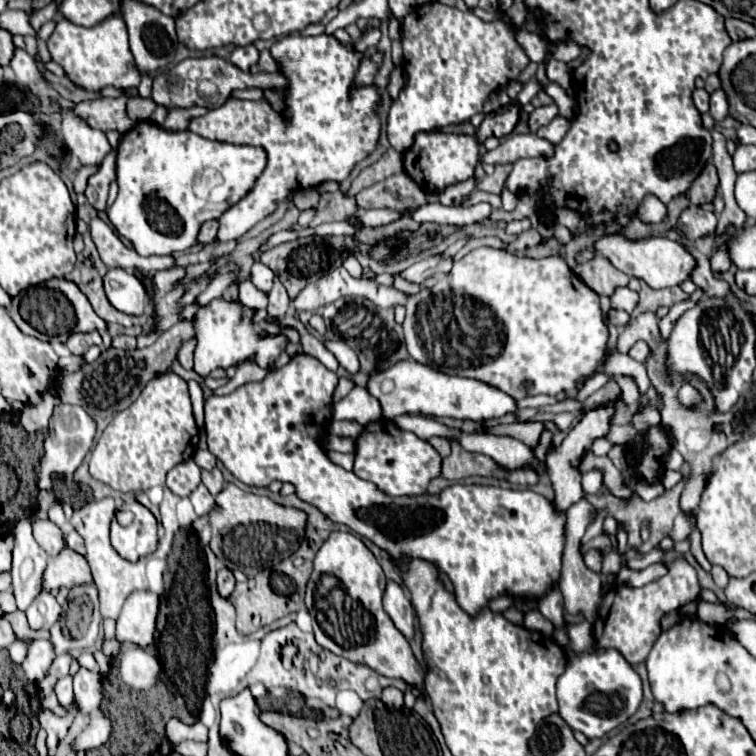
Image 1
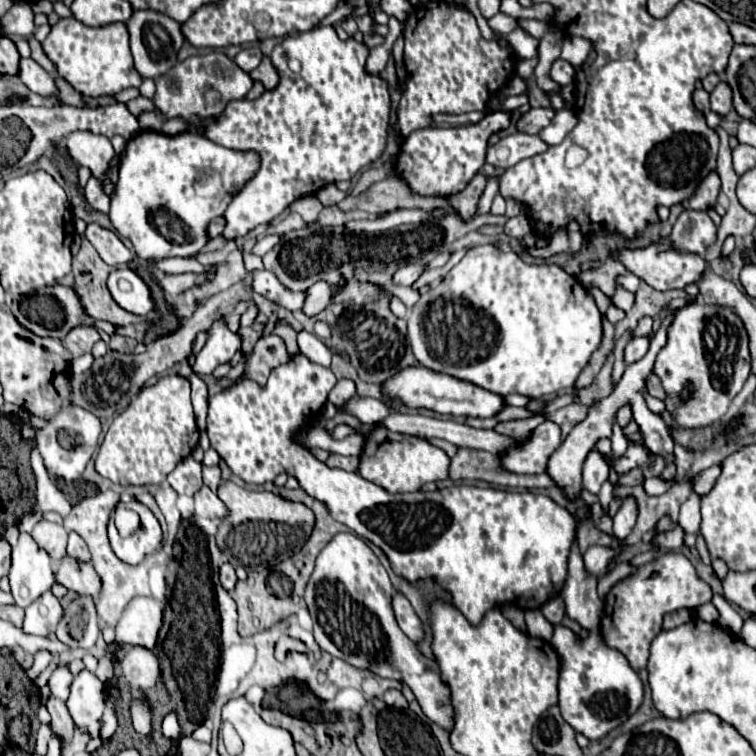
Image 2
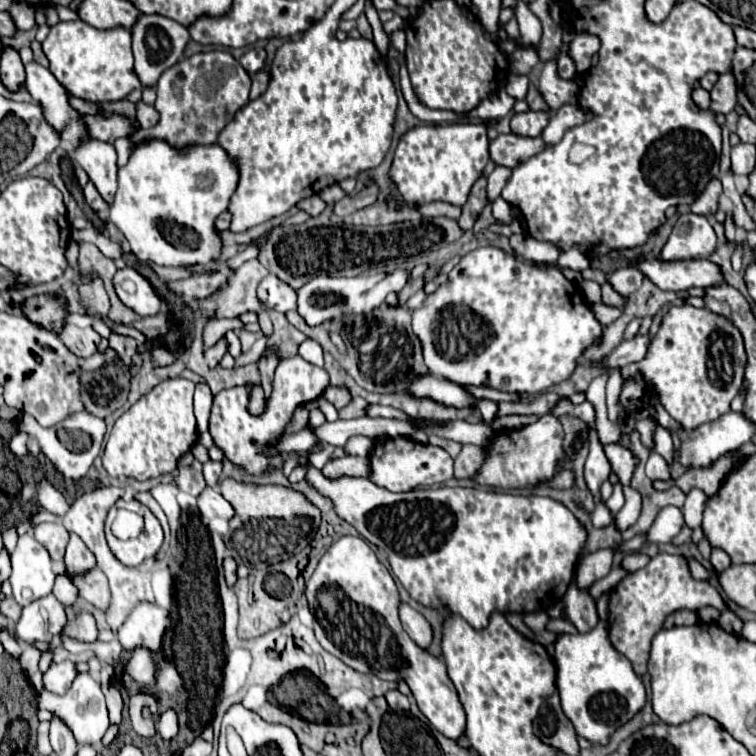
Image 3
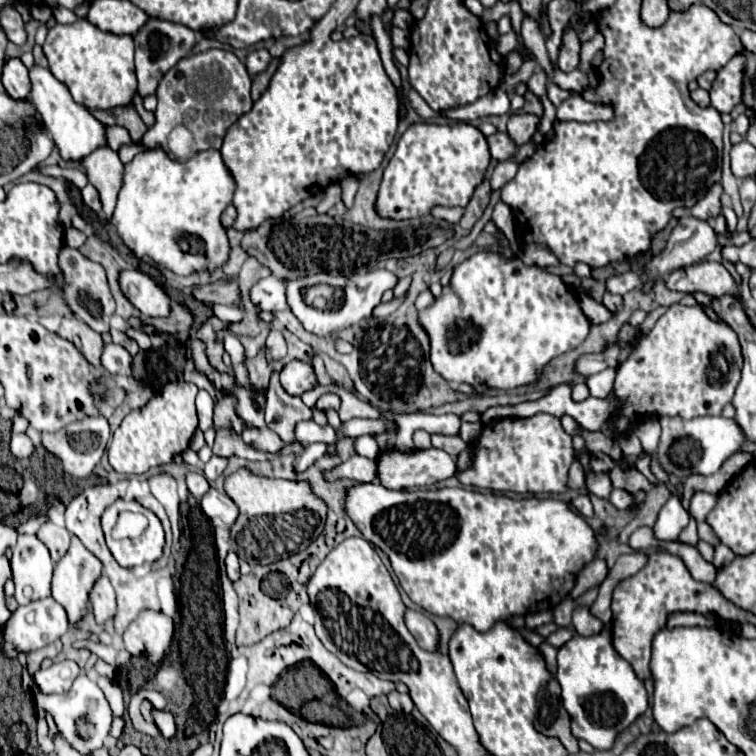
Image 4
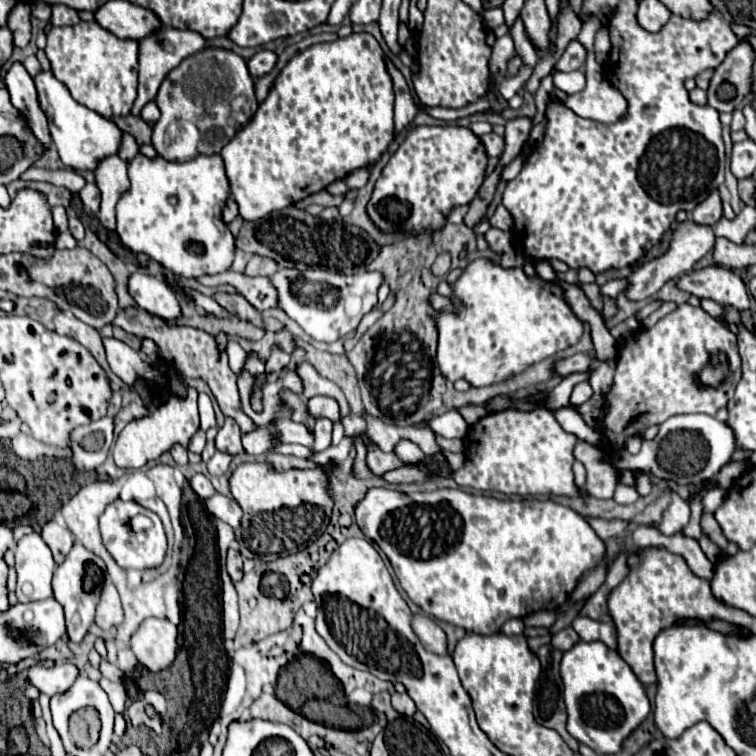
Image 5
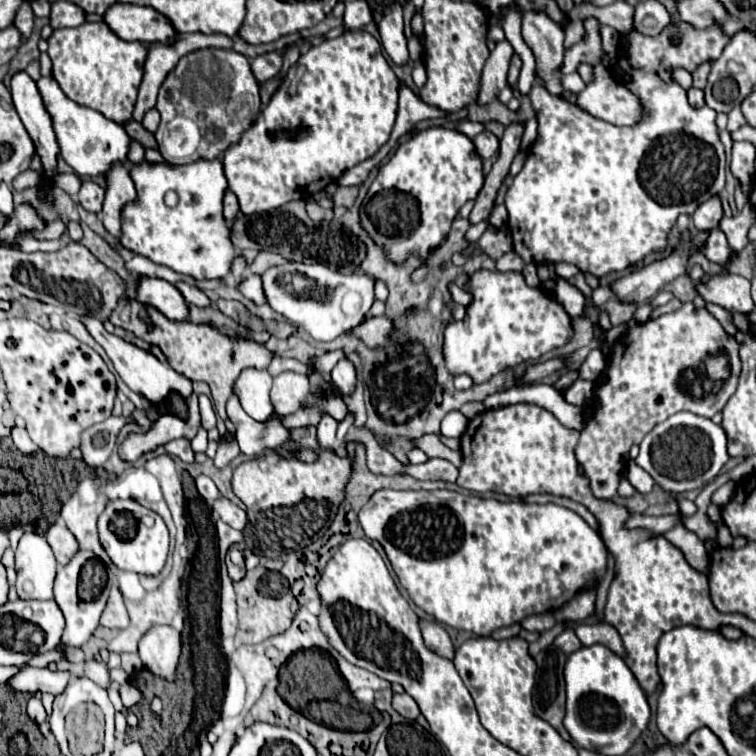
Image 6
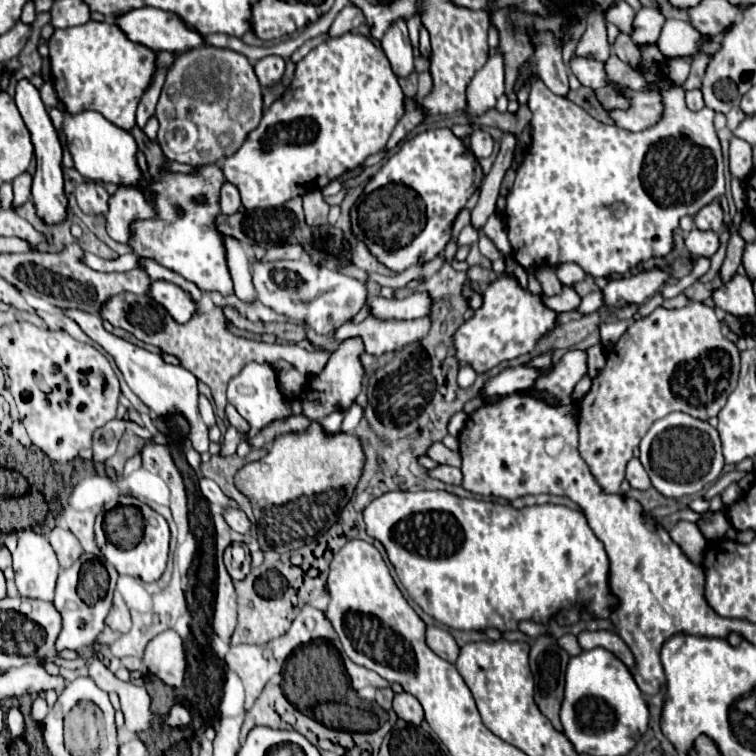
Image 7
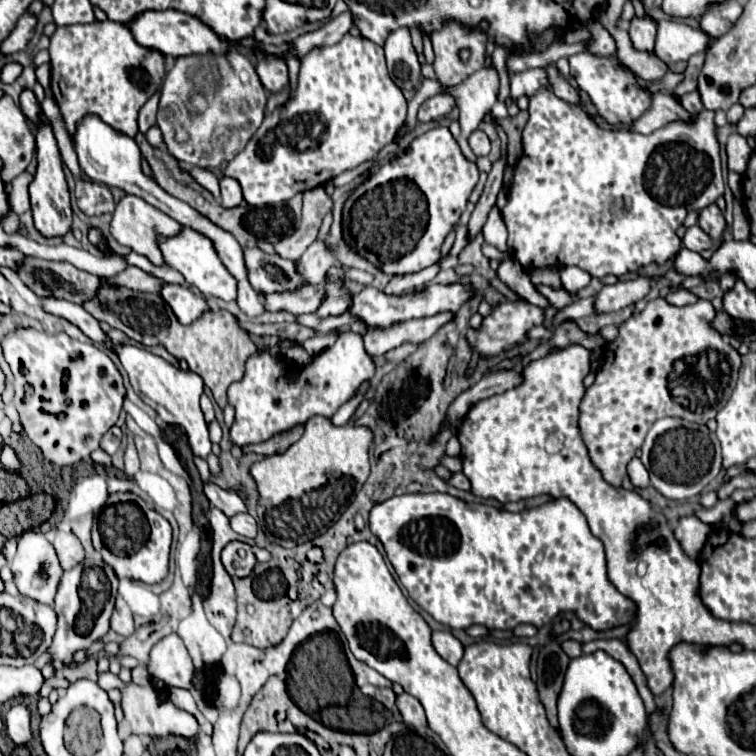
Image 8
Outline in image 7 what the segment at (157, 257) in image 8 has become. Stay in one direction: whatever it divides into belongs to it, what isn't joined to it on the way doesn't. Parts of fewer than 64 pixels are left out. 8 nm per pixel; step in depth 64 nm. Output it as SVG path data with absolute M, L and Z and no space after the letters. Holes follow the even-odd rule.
M118 186L108 200L106 232L112 240L126 244L126 238L130 238L130 230L126 230L126 226L130 226L134 218L150 218L150 206L146 206L138 188Z

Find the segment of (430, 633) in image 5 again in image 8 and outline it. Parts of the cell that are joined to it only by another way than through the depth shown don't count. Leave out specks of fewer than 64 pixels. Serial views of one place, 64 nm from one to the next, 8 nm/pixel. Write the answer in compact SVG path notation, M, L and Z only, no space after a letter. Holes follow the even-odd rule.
M434 630L432 632L432 646L434 650L452 666L458 666L458 662L462 660L462 644L452 636L452 632L448 630Z

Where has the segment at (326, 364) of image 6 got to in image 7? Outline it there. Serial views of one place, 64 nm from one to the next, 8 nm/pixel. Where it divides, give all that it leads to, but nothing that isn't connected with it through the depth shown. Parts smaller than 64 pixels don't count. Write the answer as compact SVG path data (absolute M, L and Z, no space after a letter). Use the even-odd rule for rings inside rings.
M118 294L118 298L112 298L106 304L106 310L102 310L102 318L108 320L112 326L124 328L130 334L134 334L138 340L158 346L162 352L172 354L180 360L180 364L192 372L200 382L208 384L212 390L212 396L216 400L218 414L222 412L220 418L224 418L224 404L226 404L226 384L248 364L248 362L258 362L258 364L272 364L276 360L286 360L298 368L304 376L314 376L320 374L330 360L330 350L318 350L318 352L308 352L296 344L264 344L248 338L238 338L226 328L226 316L222 308L212 308L210 312L202 312L200 316L194 316L188 324L178 324L162 306L156 302L150 302L146 296L138 294Z

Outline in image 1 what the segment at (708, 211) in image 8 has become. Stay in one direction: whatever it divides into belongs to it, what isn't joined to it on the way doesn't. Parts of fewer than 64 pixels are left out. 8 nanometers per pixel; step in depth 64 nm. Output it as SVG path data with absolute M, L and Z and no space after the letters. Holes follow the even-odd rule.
M708 162L702 172L698 174L698 178L692 182L690 190L688 190L688 196L690 196L690 202L692 204L704 204L704 202L712 202L714 194L718 190L718 174L716 174L716 168L712 162Z

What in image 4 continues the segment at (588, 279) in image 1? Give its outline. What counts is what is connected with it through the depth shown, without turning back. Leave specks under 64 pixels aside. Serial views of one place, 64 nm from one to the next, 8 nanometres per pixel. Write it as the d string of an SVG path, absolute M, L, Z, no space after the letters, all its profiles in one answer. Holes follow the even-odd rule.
M604 292L604 300L602 300L602 304L610 310L610 312L620 312L622 310L622 296L618 296L618 294L612 294L612 292Z

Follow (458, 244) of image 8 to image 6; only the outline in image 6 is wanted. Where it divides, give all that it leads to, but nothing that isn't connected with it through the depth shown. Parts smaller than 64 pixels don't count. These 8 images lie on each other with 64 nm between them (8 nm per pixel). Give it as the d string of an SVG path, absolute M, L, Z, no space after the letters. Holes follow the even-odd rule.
M482 221L478 224L471 224L470 228L468 229L468 231L465 234L466 240L468 240L469 242L476 242L478 241L478 239L482 236L482 234L486 231L488 226L488 222L487 221Z

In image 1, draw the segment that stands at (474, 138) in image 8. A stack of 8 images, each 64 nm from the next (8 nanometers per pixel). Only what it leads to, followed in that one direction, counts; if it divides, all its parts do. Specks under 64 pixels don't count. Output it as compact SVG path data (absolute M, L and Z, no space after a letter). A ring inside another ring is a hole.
M510 134L496 150L486 152L482 156L482 162L486 164L506 164L516 162L518 158L526 156L554 156L554 144L538 138L536 134Z

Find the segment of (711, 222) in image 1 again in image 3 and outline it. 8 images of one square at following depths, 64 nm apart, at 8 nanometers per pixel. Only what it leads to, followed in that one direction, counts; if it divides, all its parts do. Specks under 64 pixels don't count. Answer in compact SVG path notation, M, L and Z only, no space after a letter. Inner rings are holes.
M680 214L660 258L708 258L716 248L716 232L706 216Z

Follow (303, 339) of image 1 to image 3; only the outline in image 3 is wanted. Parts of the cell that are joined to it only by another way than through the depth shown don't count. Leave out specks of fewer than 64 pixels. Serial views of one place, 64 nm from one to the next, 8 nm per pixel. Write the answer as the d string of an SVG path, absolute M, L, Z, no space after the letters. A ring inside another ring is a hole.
M306 338L300 346L298 346L298 354L308 360L310 364L316 364L316 366L324 366L324 352L322 352L322 346L312 340L312 338Z

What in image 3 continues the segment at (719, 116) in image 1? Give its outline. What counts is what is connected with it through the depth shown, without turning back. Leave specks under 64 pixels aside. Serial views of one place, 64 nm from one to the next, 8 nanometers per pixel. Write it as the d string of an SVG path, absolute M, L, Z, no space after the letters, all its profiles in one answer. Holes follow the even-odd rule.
M730 72L722 74L718 82L714 84L712 92L712 110L728 114L736 108L736 86L734 86L734 76Z

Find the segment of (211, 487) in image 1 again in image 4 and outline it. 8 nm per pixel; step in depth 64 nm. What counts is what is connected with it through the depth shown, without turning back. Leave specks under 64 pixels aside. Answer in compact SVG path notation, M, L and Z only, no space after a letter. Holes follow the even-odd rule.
M218 456L210 458L210 460L206 462L206 466L204 466L204 476L208 478L208 482L216 480L216 478L224 472L226 464L228 464L228 462L226 462L226 458L218 458Z

